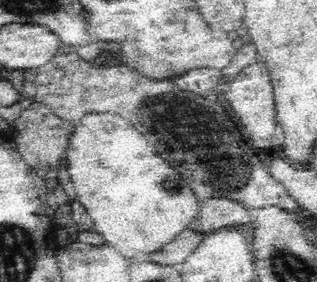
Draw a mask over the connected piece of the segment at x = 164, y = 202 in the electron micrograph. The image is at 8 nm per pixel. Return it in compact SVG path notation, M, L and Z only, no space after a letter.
M94 112L83 115L70 134L65 157L77 194L76 201L86 210L94 224L94 231L112 250L131 261L144 254L160 251L166 243L188 230L186 227L196 219L201 209L202 204L194 190L188 187L188 183L172 169L168 161L152 151L150 141L136 131L125 117Z

